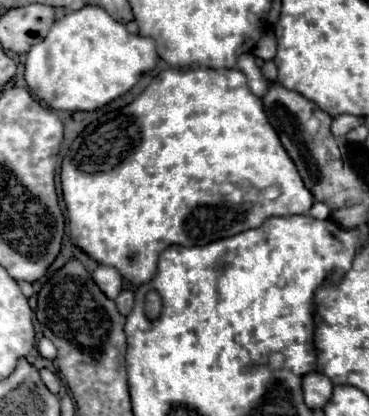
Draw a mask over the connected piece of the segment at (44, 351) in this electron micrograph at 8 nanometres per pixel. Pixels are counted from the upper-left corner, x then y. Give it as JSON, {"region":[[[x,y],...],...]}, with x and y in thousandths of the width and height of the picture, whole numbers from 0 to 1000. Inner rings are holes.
{"region":[[[108,813],[103,817],[103,846],[108,846],[114,861],[130,861],[130,865],[152,861],[152,837],[146,837],[146,827],[130,813]]]}

